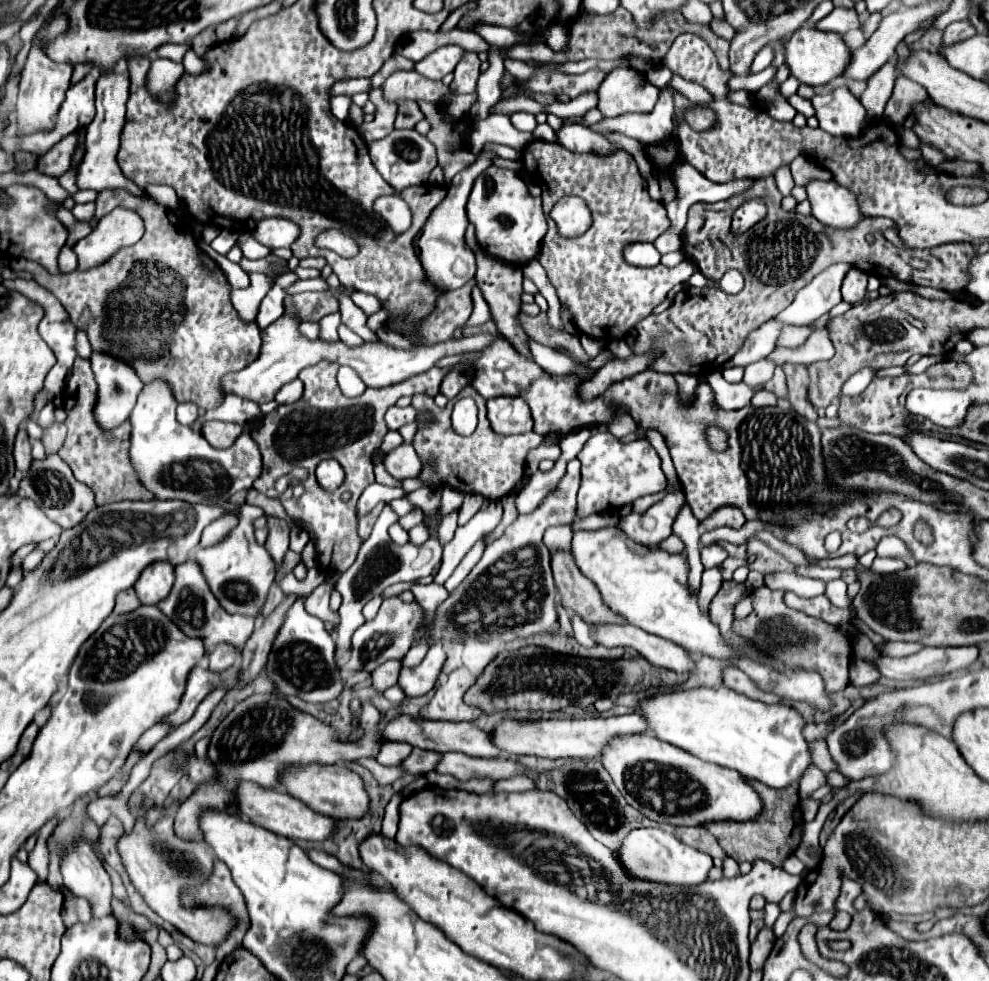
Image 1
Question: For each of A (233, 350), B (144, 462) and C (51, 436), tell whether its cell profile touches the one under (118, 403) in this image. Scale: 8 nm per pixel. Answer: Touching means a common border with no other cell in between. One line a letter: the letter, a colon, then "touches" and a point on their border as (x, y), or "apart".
A: touches (122, 360)
B: touches (136, 400)
C: apart

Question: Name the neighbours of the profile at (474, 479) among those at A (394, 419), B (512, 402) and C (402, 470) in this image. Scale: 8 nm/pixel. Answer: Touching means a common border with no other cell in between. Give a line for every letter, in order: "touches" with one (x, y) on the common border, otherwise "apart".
A: touches (414, 408)
B: touches (496, 431)
C: touches (420, 458)

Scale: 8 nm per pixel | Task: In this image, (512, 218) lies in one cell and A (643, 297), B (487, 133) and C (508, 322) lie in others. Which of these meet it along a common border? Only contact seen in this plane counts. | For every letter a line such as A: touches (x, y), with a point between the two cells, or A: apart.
A: touches (546, 224)
B: apart
C: touches (500, 259)

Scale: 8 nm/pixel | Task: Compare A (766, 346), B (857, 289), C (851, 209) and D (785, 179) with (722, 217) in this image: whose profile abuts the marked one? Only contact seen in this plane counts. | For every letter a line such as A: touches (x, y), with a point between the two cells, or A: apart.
A: touches (745, 340)
B: touches (861, 269)
C: touches (834, 227)
D: touches (777, 186)

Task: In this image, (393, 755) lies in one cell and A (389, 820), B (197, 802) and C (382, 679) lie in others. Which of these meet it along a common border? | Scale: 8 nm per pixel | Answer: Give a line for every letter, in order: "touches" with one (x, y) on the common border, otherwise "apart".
A: apart
B: touches (380, 749)
C: apart

